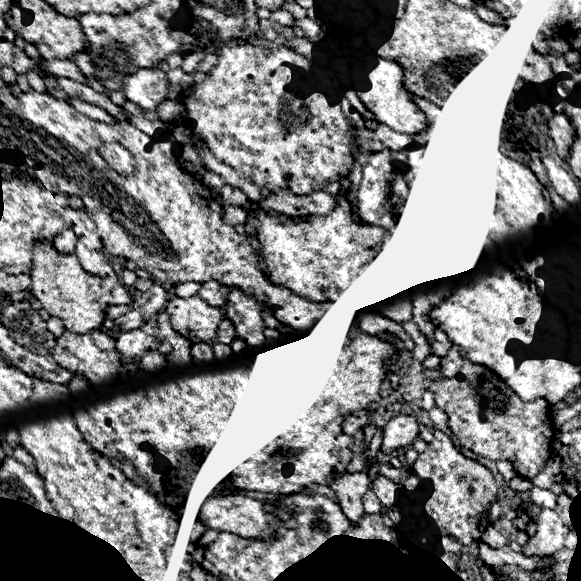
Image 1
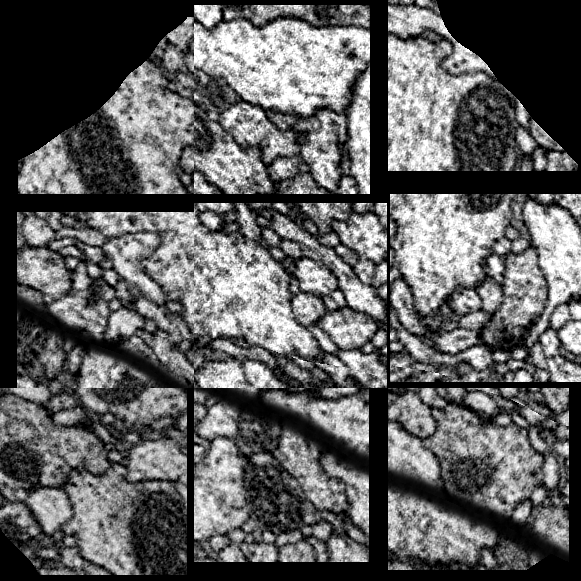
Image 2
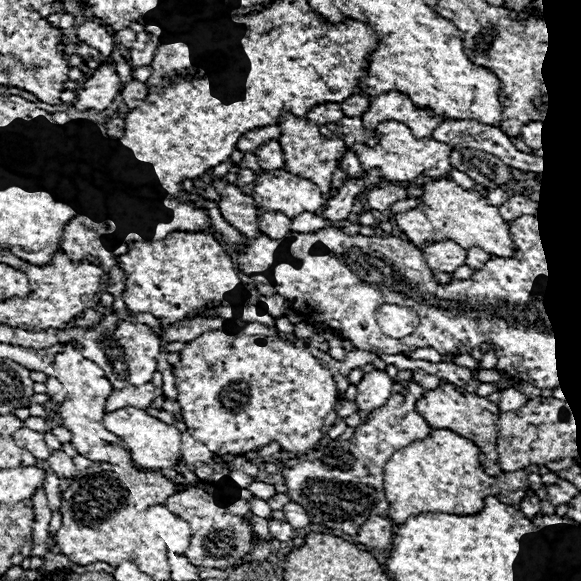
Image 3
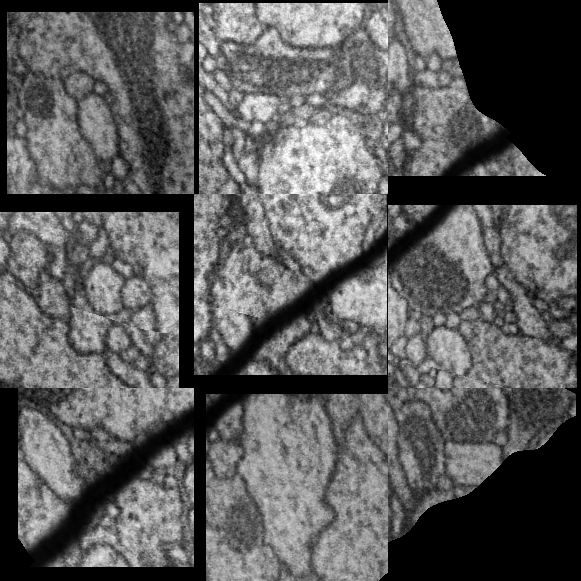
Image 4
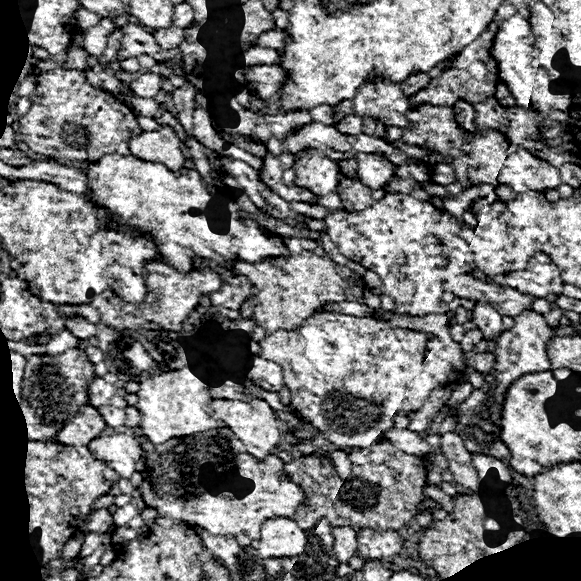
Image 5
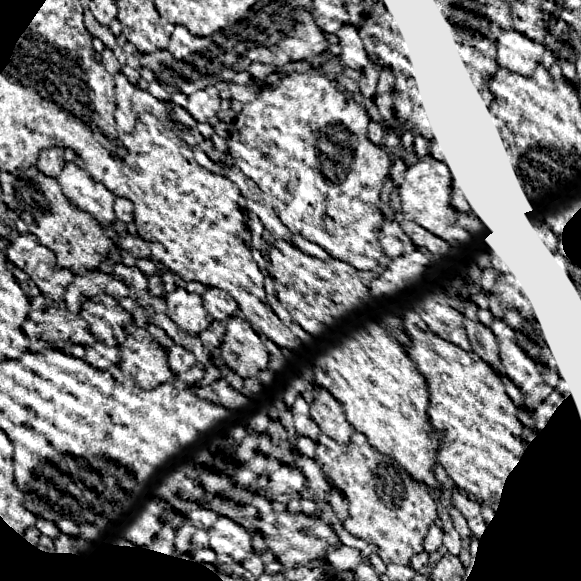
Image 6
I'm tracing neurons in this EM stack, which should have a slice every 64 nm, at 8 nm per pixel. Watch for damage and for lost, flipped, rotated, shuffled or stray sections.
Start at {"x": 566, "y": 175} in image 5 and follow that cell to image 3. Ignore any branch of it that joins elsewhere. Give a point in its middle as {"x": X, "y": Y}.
{"x": 477, "y": 257}

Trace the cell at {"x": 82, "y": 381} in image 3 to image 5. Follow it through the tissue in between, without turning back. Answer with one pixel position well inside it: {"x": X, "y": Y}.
{"x": 172, "y": 404}

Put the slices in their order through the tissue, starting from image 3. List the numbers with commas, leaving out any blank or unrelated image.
3, 1, 4, 6, 2, 5

